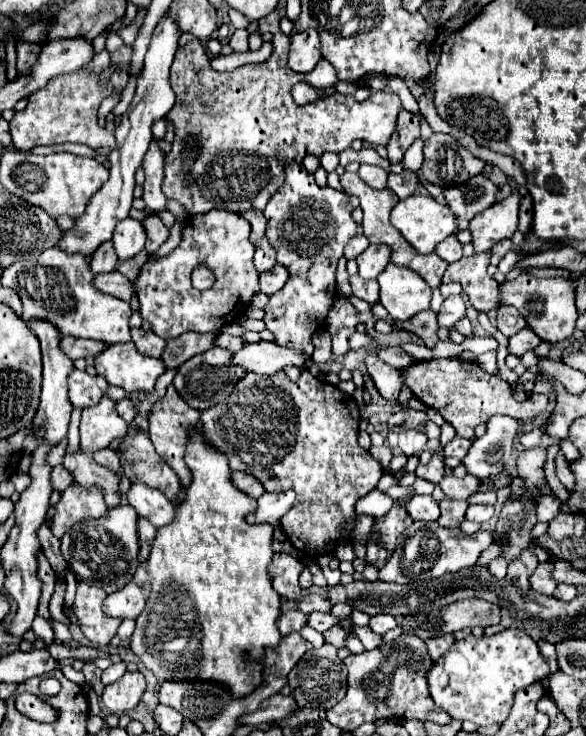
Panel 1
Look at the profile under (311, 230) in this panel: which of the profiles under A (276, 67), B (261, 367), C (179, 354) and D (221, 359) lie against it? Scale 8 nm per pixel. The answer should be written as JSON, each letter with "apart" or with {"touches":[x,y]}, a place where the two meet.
{"A":{"touches":[283,182]},"B":{"touches":[292,349]},"C":"apart","D":"apart"}

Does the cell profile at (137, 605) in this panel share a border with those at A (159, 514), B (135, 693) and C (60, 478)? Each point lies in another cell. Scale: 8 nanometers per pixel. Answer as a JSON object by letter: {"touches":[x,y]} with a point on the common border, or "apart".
{"A":"apart","B":"apart","C":"apart"}

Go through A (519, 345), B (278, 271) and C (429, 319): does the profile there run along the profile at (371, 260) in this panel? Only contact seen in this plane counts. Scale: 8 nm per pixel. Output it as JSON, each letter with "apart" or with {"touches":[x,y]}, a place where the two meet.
{"A":"apart","B":"apart","C":"apart"}

